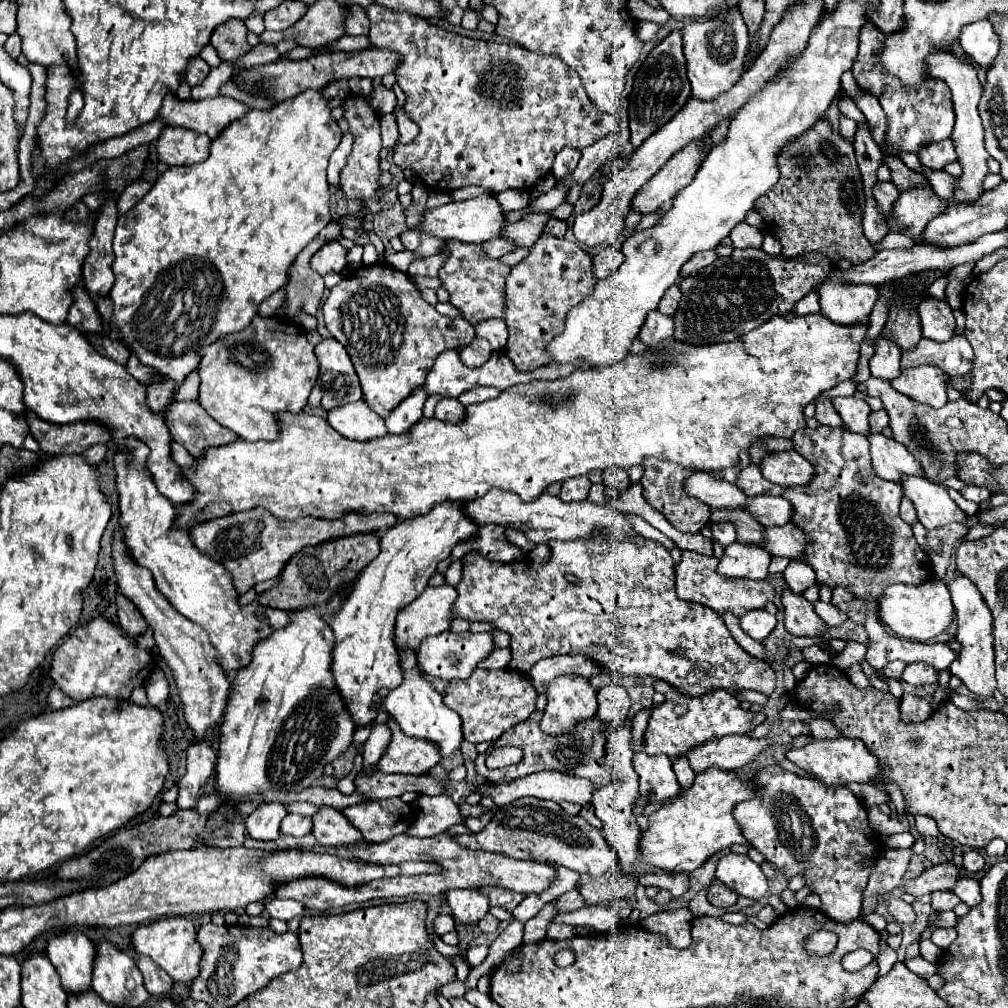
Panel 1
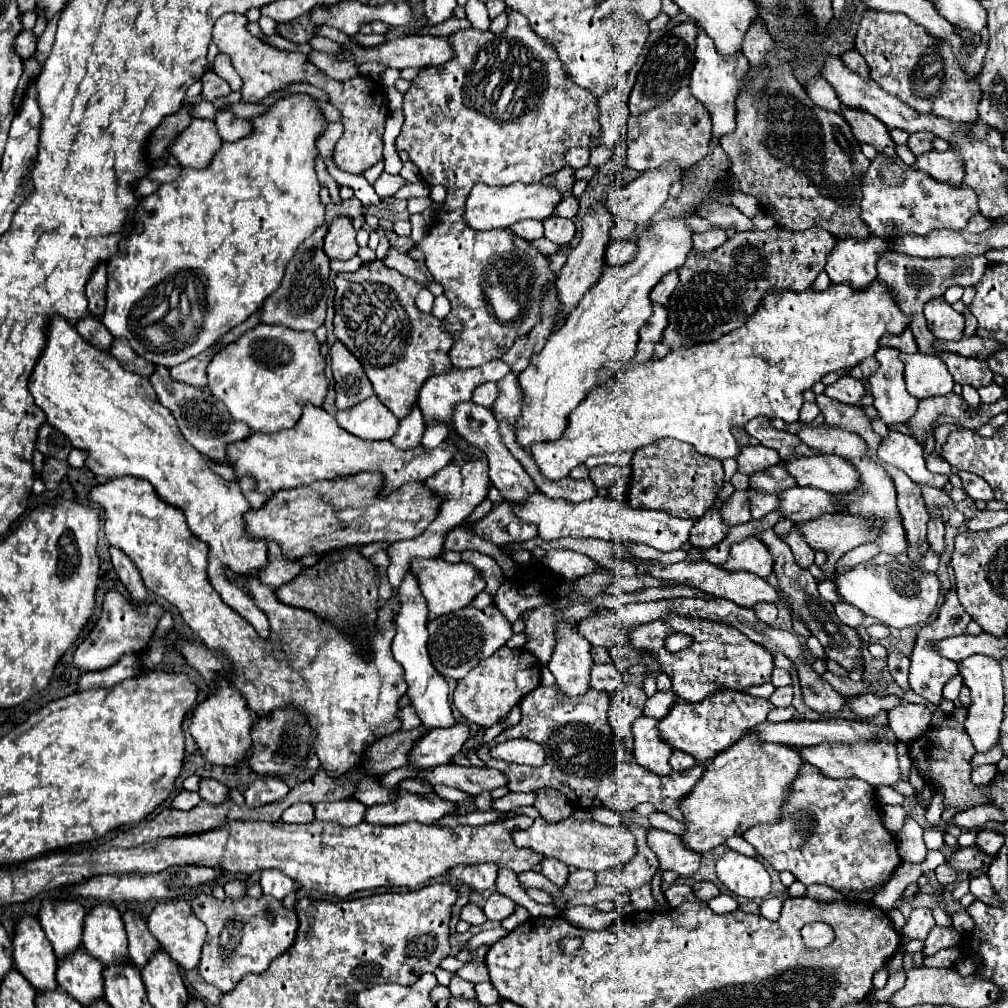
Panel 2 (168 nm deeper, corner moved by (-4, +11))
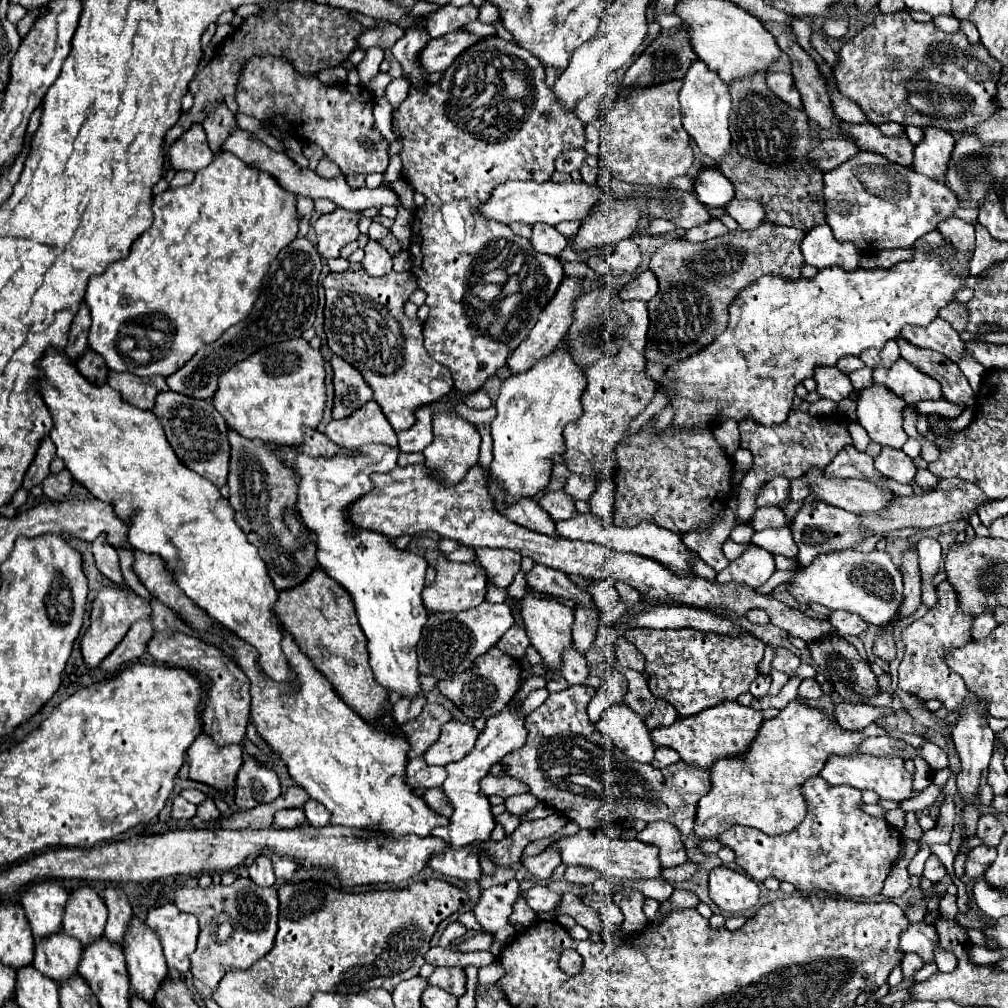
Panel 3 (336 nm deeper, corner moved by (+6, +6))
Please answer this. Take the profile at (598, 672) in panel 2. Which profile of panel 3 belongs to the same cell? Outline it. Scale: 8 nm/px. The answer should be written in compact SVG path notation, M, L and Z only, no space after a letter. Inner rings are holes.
M568 650L568 654L564 654L564 680L568 680L570 684L586 684L586 678L590 676L590 670L586 666L586 658L582 654L576 654L576 650Z

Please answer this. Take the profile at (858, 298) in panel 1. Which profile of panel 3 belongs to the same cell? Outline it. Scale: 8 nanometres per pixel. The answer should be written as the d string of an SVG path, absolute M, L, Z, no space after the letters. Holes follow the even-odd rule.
M828 224L812 228L802 240L802 254L806 264L824 270L828 266L840 266L846 272L860 268L862 252L852 242L840 242L834 238Z

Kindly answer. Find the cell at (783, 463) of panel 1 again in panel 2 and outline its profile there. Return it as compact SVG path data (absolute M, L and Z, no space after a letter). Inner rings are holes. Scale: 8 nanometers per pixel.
M816 455L790 461L788 473L798 485L828 493L852 493L862 487L858 469L838 455Z

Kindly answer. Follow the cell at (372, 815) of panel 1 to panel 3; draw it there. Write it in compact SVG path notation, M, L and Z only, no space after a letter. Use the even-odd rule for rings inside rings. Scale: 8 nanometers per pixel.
M430 788L422 794L422 800L428 802L428 808L432 808L440 816L452 816L452 806L448 806L448 800L444 798L442 788Z

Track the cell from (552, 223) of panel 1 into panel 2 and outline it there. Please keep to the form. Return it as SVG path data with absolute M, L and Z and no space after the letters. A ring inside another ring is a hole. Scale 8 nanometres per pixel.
M548 217L544 219L544 237L550 239L552 243L558 243L558 245L566 245L574 239L574 223L570 219L562 219L562 217Z

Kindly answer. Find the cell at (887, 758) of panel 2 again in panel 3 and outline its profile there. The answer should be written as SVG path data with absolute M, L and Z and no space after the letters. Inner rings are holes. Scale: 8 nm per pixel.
M832 754L832 758L828 758L828 762L824 764L820 776L826 782L832 782L832 786L838 784L846 784L858 790L874 790L880 794L880 798L886 800L908 800L912 798L912 776L904 770L904 760L898 756L868 756L868 754L856 754L856 756L836 756Z

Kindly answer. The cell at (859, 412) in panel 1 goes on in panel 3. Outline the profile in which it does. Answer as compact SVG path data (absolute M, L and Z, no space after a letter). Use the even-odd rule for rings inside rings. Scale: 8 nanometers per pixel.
M820 368L820 370L816 370L814 380L818 384L816 392L820 394L820 398L840 402L854 392L850 378L846 374L842 374L838 368Z

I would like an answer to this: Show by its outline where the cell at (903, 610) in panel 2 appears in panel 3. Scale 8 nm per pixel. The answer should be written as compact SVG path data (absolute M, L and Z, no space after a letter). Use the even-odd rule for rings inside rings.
M840 550L816 556L806 568L798 568L798 576L792 580L790 594L800 604L818 602L830 610L846 610L860 614L860 618L872 626L888 626L898 616L902 606L902 576L890 556L880 550L868 554L856 550Z

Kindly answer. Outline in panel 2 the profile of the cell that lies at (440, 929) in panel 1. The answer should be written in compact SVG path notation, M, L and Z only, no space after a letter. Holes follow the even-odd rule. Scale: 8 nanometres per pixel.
M468 903L468 905L462 909L460 919L468 921L470 925L482 925L482 923L486 923L486 915L482 913L482 909L476 907L476 905L472 905L472 903Z

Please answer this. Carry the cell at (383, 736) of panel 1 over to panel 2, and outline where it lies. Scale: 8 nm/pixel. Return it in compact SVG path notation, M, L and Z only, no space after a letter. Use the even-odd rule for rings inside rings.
M406 705L398 711L398 717L402 721L402 731L408 731L408 729L414 729L418 725L422 725L422 721L418 721L418 715L414 713L414 707L412 705Z

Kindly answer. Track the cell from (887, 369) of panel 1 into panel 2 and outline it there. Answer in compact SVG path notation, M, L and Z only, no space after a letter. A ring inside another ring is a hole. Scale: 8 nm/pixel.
M880 347L876 351L880 367L868 377L872 387L870 393L874 397L874 409L888 427L906 423L918 409L918 399L910 397L910 393L906 391L902 361L898 355L898 349Z

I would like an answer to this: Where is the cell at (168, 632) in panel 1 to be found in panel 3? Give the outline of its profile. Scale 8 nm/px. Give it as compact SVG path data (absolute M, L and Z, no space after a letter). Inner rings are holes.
M200 732L188 748L190 778L210 784L218 790L234 786L234 778L242 766L242 746L226 744L218 746L212 736Z

